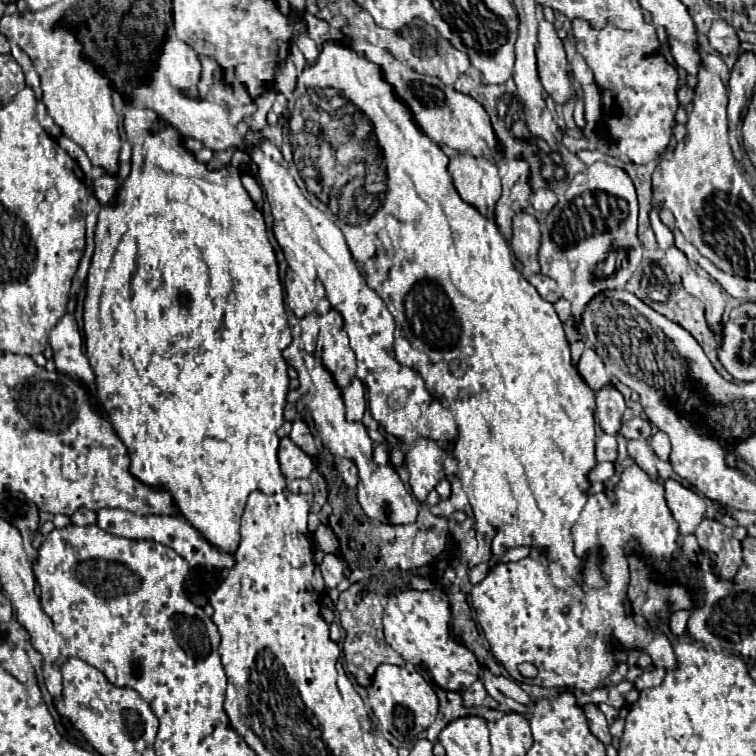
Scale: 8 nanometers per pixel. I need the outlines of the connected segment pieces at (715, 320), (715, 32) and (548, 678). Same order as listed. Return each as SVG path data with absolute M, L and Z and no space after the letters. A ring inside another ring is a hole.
M687 275L689 279L685 281L685 289L691 293L691 295L695 295L695 297L699 297L699 299L705 299L705 317L707 317L707 321L709 321L709 327L715 331L715 333L719 333L719 317L721 317L721 313L723 313L723 309L725 309L725 301L727 301L727 295L723 293L723 289L715 283L715 281L711 281L711 279L703 279L703 277L697 277L697 275Z
M715 19L711 23L711 29L707 33L707 39L709 39L709 45L721 53L721 55L731 55L737 51L739 47L739 37L737 37L737 31L725 21L725 19Z
M521 559L515 563L497 563L473 587L471 605L491 645L491 653L505 665L511 679L537 687L571 687L591 693L617 667L603 621L619 615L621 607L603 605L601 593L603 589L585 589L589 601L585 605L579 597L557 589L541 561ZM563 609L569 609L569 613L563 613ZM519 663L533 663L539 675L535 679L521 677L517 673Z

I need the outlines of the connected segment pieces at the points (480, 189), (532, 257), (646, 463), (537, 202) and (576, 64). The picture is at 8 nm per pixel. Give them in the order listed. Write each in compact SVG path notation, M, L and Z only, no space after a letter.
M461 153L457 159L449 159L447 169L461 199L475 205L483 215L491 215L491 207L501 195L495 161Z
M525 211L515 213L511 249L517 257L517 261L523 263L527 273L539 273L539 261L537 261L539 237L541 237L539 223L531 215L527 215Z
M629 441L629 459L651 479L657 479L657 457L653 455L649 443L645 441Z
M537 189L533 195L531 195L531 205L535 211L545 211L549 213L553 209L553 205L557 203L553 191L549 189Z
M577 55L575 59L573 59L573 77L585 87L585 85L589 85L589 83L593 83L593 73L591 73L591 69L587 67L587 63L585 63L585 59L581 57L581 55Z

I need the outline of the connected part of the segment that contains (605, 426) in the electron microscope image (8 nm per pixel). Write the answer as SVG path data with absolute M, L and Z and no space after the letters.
M609 387L609 389L601 389L601 393L595 393L595 401L597 401L599 429L607 435L619 433L625 413L623 395L617 393L613 387Z

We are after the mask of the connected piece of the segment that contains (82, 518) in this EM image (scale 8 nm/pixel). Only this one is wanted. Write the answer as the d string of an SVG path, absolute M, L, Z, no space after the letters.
M77 509L73 515L69 515L69 521L73 525L81 525L81 527L93 525L95 523L95 513L89 511L89 509Z

